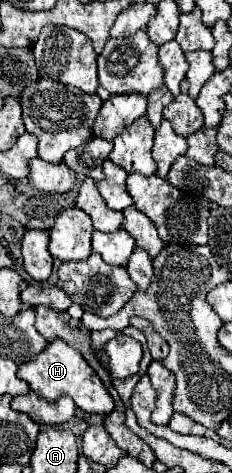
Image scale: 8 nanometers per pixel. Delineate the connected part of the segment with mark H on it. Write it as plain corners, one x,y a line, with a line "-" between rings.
53,339
47,343
47,347
37,353
33,359
29,359
27,363
23,363
17,371
19,379
27,381
31,391
39,397
45,397
49,401
55,401
59,395
67,395
75,401
75,405
81,411
87,413
99,413
105,415
107,411
111,411
113,399
107,393
105,385
101,383
101,379
97,377
97,373
87,365
87,361
81,357
81,353
77,349
73,349
69,343
65,343
63,339

